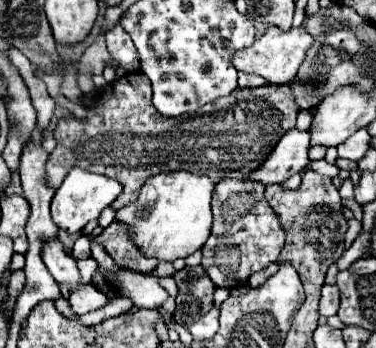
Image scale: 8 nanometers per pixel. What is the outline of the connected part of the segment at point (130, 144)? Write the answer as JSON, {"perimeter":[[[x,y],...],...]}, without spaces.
{"perimeter":[[[142,71],[126,73],[122,79],[116,79],[104,87],[98,97],[96,109],[88,111],[84,121],[76,119],[74,115],[66,115],[58,121],[54,129],[54,139],[60,139],[52,155],[46,163],[46,183],[50,187],[58,187],[60,181],[66,177],[68,169],[84,167],[86,171],[102,173],[106,177],[118,179],[124,185],[124,193],[112,203],[114,209],[120,209],[132,203],[138,197],[138,191],[146,177],[168,171],[168,169],[188,169],[192,173],[208,173],[214,183],[222,179],[246,179],[252,171],[256,171],[266,157],[272,153],[280,137],[296,125],[298,105],[292,95],[292,85],[262,85],[252,89],[236,89],[236,93],[216,99],[194,113],[184,113],[180,117],[162,117],[156,113],[152,105],[152,89],[148,77]]]}

